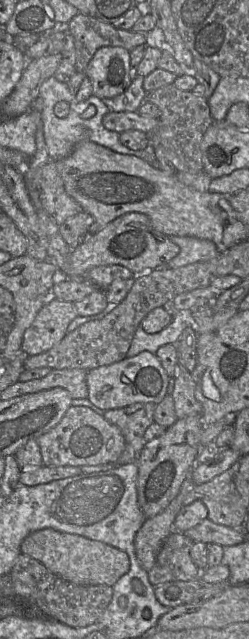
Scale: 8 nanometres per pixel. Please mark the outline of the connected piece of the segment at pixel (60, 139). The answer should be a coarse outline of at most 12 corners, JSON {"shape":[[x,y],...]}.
{"shape":[[49,102],[41,112],[50,159],[64,159],[89,140],[161,169],[154,149],[129,149],[103,126],[108,112],[90,119],[59,118]]}

